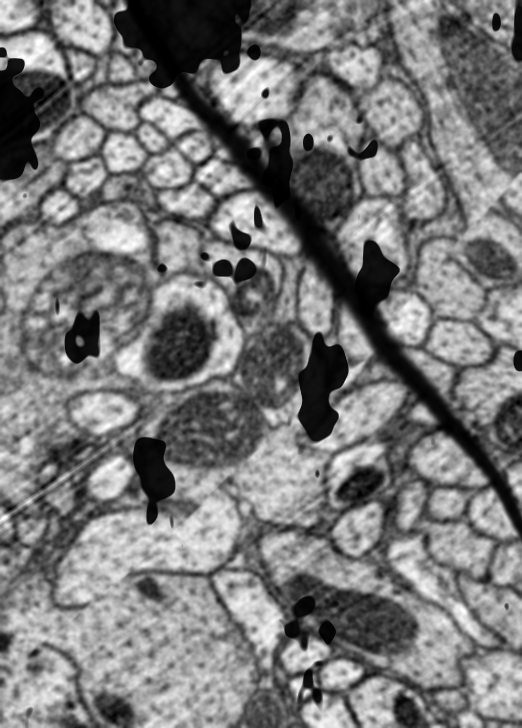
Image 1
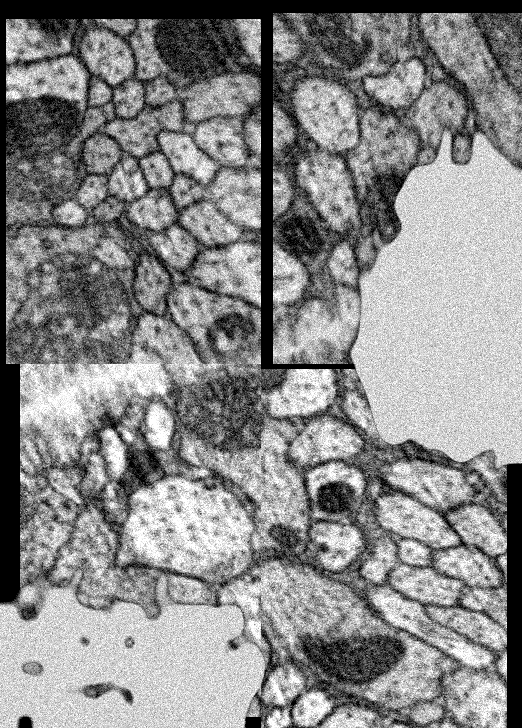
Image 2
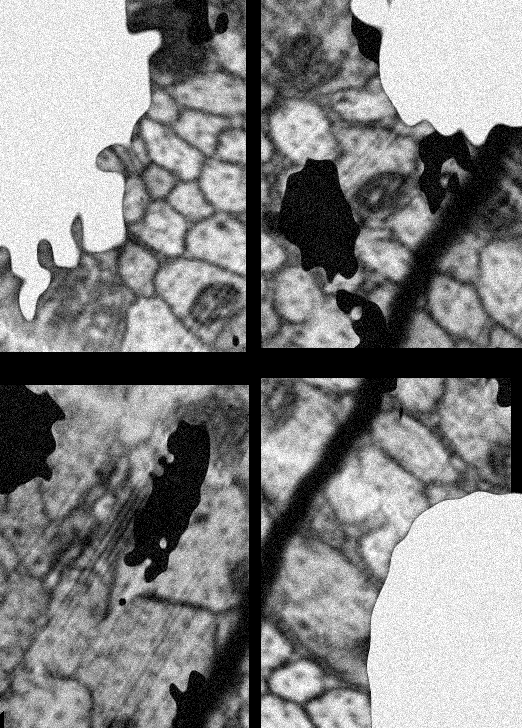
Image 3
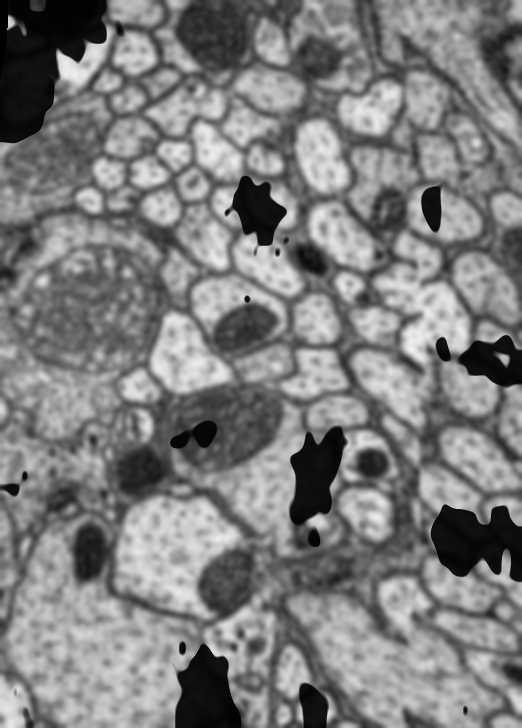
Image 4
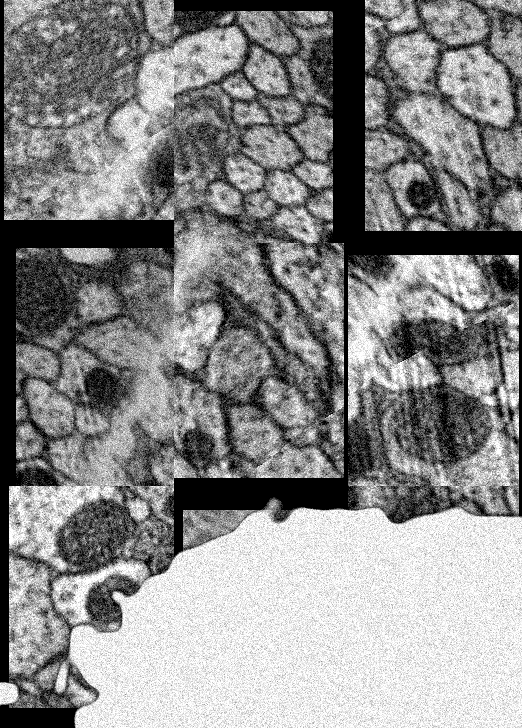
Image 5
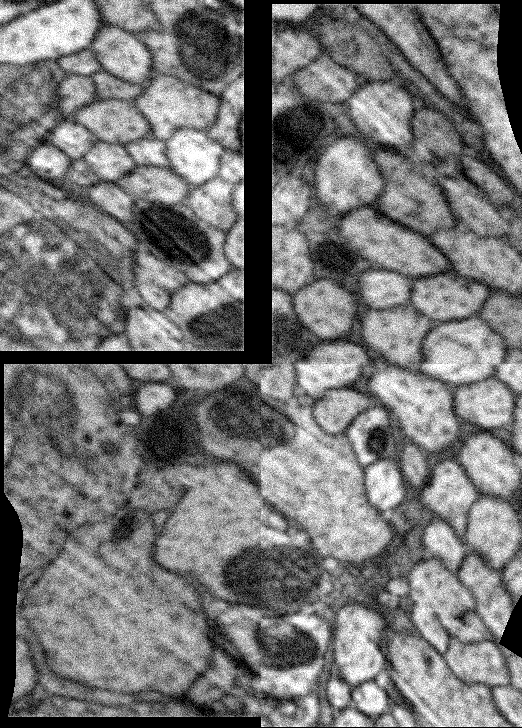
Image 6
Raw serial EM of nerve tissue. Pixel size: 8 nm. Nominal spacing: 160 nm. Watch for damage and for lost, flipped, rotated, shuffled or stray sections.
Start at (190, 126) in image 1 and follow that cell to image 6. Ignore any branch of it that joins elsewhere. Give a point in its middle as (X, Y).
(194, 161)

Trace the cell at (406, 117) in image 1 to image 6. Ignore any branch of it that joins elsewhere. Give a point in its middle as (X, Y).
(435, 142)

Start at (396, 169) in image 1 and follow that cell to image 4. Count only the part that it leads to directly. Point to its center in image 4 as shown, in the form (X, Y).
(435, 154)

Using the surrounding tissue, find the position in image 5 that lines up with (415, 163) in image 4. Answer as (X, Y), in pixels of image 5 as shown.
(215, 425)

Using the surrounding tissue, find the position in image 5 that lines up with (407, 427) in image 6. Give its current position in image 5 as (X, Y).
(452, 181)

